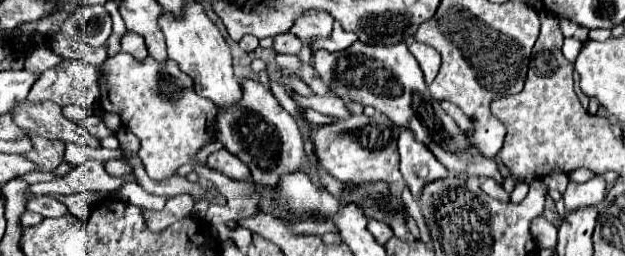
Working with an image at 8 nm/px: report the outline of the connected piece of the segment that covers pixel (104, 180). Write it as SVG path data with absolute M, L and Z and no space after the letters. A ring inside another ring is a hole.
M86 160L78 168L72 168L66 176L56 178L52 182L40 182L32 186L34 194L78 194L82 190L96 192L112 192L120 188L120 182L132 182L132 174L124 174L120 178L110 176L104 170L104 164L98 160Z

